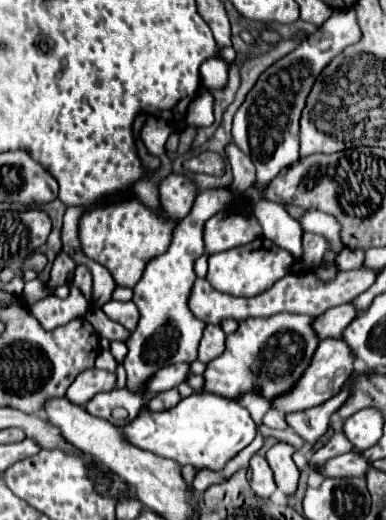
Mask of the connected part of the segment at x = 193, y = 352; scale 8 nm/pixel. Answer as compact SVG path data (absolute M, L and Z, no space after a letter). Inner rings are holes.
M207 190L201 192L191 208L191 212L177 224L173 232L173 240L161 256L151 260L141 276L141 280L135 284L133 302L139 308L139 324L131 332L131 340L127 340L129 354L125 356L125 370L127 370L127 388L131 392L145 392L147 380L162 366L169 362L192 363L197 360L197 346L203 334L205 324L197 320L189 306L187 296L195 282L193 264L195 260L205 252L203 250L203 224L207 218L215 216L221 210L231 208L231 192L229 190ZM161 362L161 363L160 363Z

